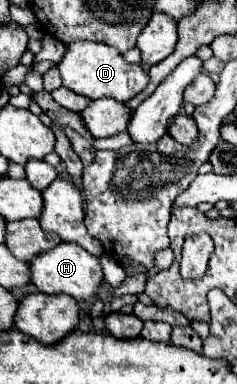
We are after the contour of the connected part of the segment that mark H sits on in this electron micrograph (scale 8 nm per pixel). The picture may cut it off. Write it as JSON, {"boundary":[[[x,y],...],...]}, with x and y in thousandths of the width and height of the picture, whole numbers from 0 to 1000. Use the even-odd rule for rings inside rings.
{"boundary":[[[262,630],[228,651],[203,651],[177,667],[152,667],[135,682],[135,740],[186,766],[287,766],[321,781],[380,781],[439,734],[439,708],[422,703],[422,672],[371,661],[346,641]]]}

